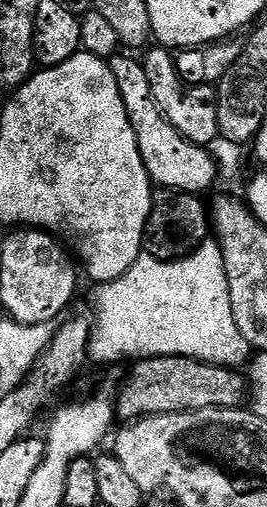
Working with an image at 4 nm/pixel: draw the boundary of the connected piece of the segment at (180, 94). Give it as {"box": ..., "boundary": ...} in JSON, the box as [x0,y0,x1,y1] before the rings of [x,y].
{"box":[142,47,221,148],"boundary":[[[149,47],[143,53],[145,56],[142,56],[146,79],[150,82],[150,94],[154,98],[154,102],[160,107],[160,112],[170,122],[170,126],[174,126],[174,130],[178,130],[182,139],[189,140],[191,144],[196,144],[199,148],[212,146],[215,140],[221,139],[218,130],[216,88],[212,86],[187,88],[183,78],[180,77],[179,70],[176,69],[175,62],[172,61],[173,53],[167,47],[155,47]]]}

